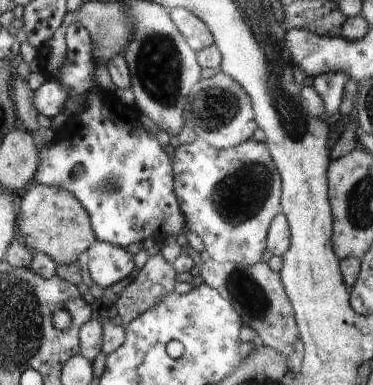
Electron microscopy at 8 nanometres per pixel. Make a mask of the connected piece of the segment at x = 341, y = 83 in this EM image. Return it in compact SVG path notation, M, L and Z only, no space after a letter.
M327 73L327 75L317 75L314 78L312 86L323 99L323 107L325 107L322 115L324 120L335 120L338 117L345 85L349 79L352 78L345 73Z

